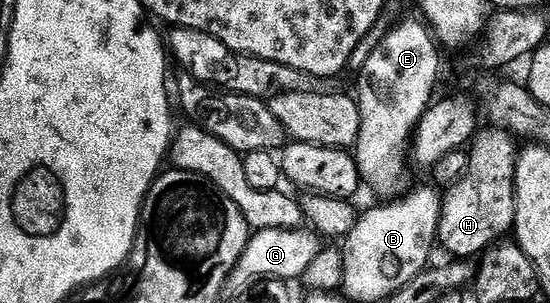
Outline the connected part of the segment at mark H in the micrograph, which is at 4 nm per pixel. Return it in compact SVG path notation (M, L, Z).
M504 130L492 131L482 131L476 137L472 145L473 157L469 160L469 173L443 196L437 240L440 247L442 244L453 258L480 257L505 238L500 236L505 236L508 232L510 235L514 231L519 152L516 147L513 149L514 141L510 133Z

